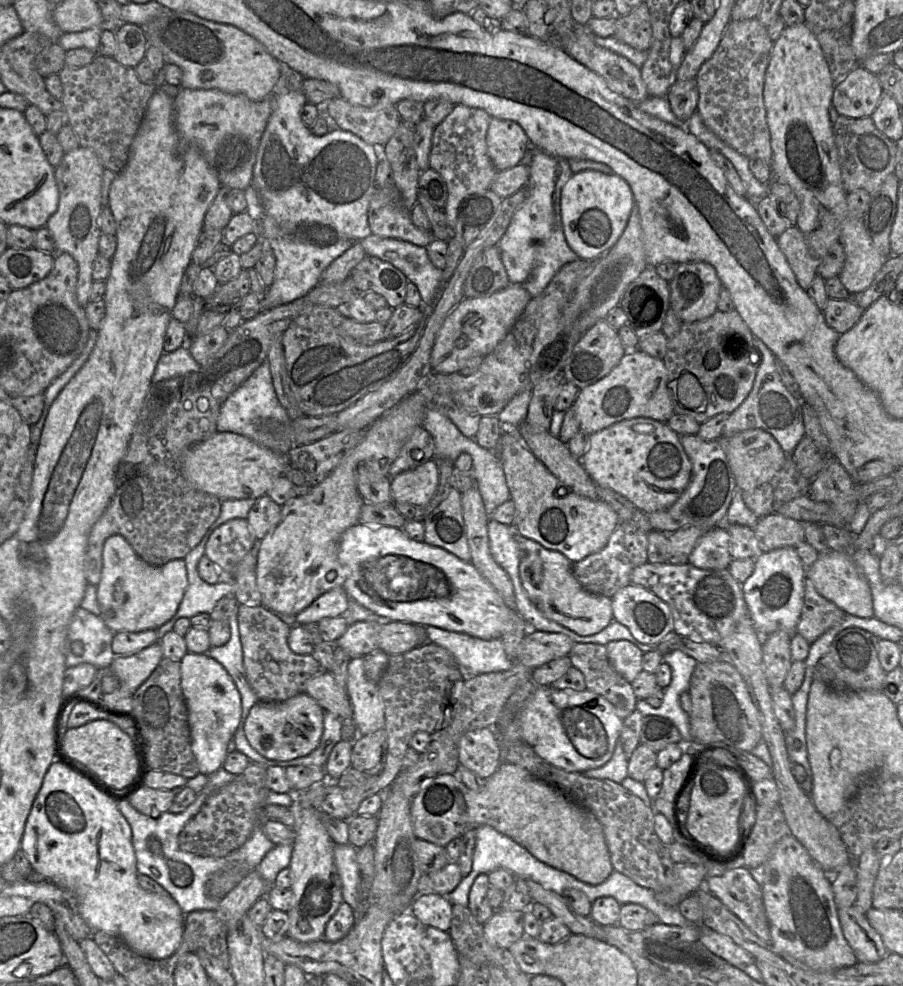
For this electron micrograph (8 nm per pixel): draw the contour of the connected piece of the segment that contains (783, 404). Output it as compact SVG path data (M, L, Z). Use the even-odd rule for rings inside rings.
M754 337L753 341L758 363L752 389L746 399L729 414L720 438L729 438L749 429L761 429L771 434L784 453L789 456L804 436L801 403L782 383L776 368L776 357L760 339Z

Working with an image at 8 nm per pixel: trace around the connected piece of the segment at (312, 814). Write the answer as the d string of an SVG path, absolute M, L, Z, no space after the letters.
M295 805L295 838L289 865L293 873L290 887L293 899L292 907L287 912L290 922L287 936L300 942L313 942L323 938L328 921L344 901L341 879L334 861L335 843L321 821L321 813L312 806Z

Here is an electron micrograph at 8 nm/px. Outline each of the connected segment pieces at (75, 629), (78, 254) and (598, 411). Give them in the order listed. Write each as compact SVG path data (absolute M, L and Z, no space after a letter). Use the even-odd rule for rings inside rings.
M80 606L75 610L68 626L68 633L65 645L66 667L74 667L81 663L89 663L97 669L110 667L115 655L112 651L112 640L114 632L106 626L101 616L96 616ZM81 641L84 651L81 655L76 655L71 650L71 642Z
M81 147L64 153L59 165L55 167L54 176L59 190L57 210L50 216L46 227L55 242L55 253L70 254L78 265L76 297L78 303L85 307L89 303L89 293L93 283L93 263L98 255L100 229L101 187L104 167L96 154L89 148Z
M639 349L628 350L608 375L580 389L572 407L580 423L580 429L590 434L621 420L636 417L667 422L674 411L668 395L664 360L652 357Z

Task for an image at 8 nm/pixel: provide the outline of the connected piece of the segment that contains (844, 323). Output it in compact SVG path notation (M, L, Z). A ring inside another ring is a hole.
M829 297L822 309L825 322L839 335L851 329L858 322L863 311L852 300Z

